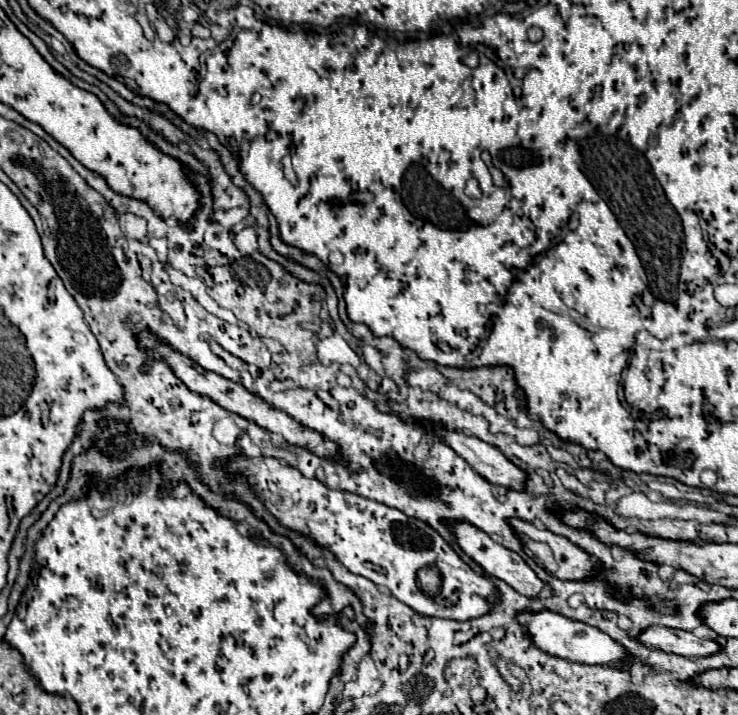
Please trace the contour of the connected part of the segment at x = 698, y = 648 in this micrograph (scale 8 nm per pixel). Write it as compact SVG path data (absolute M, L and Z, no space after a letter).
M652 627L640 635L644 645L652 645L666 653L676 653L684 657L710 657L722 651L722 645L712 639L698 639L696 635L680 629Z

